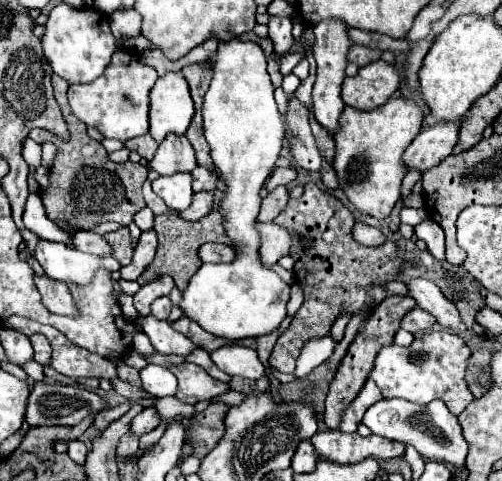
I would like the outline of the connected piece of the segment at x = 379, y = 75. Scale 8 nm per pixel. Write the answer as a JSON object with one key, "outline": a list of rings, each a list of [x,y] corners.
{"outline":[[[377,60],[363,66],[355,76],[343,80],[341,98],[347,106],[359,110],[373,110],[387,102],[389,96],[397,92],[401,84],[401,74],[395,66]]]}

